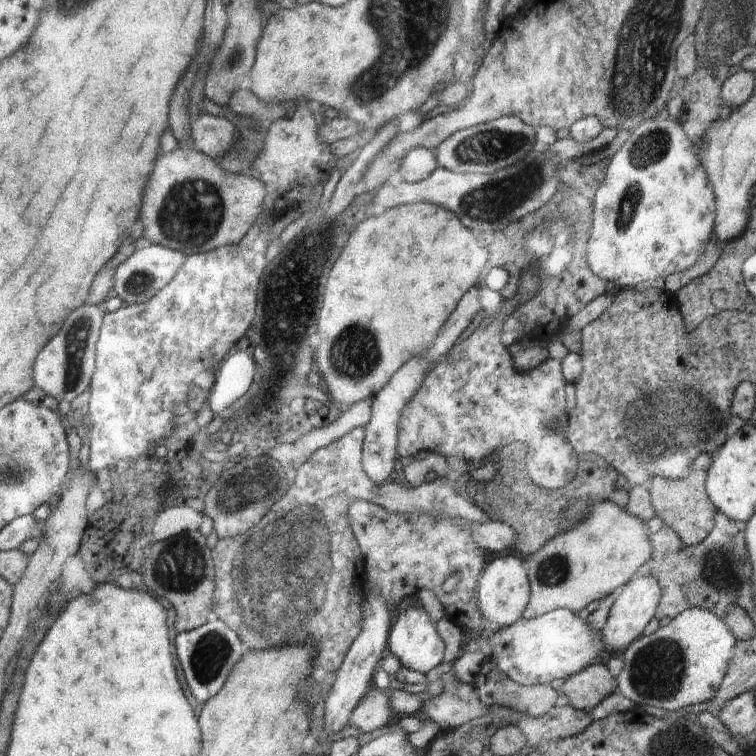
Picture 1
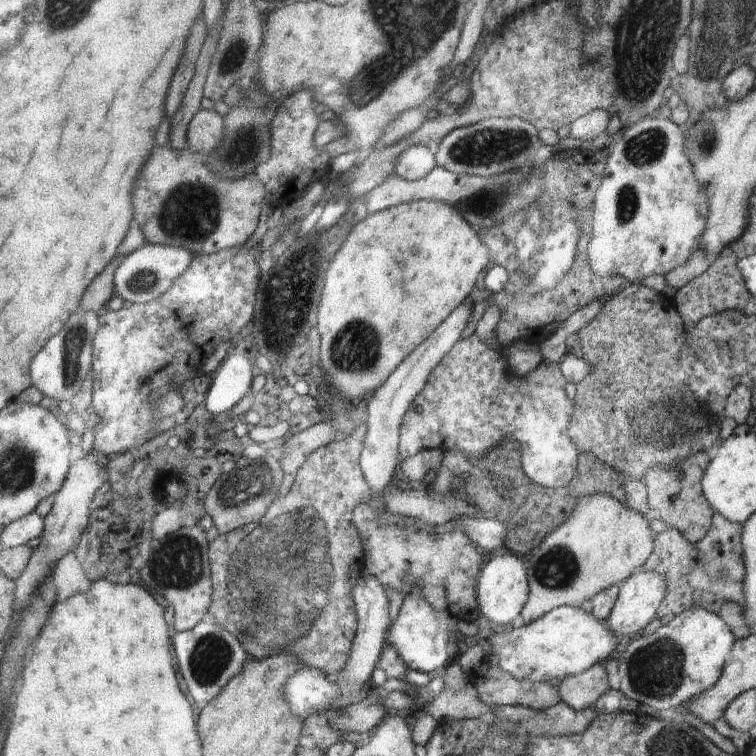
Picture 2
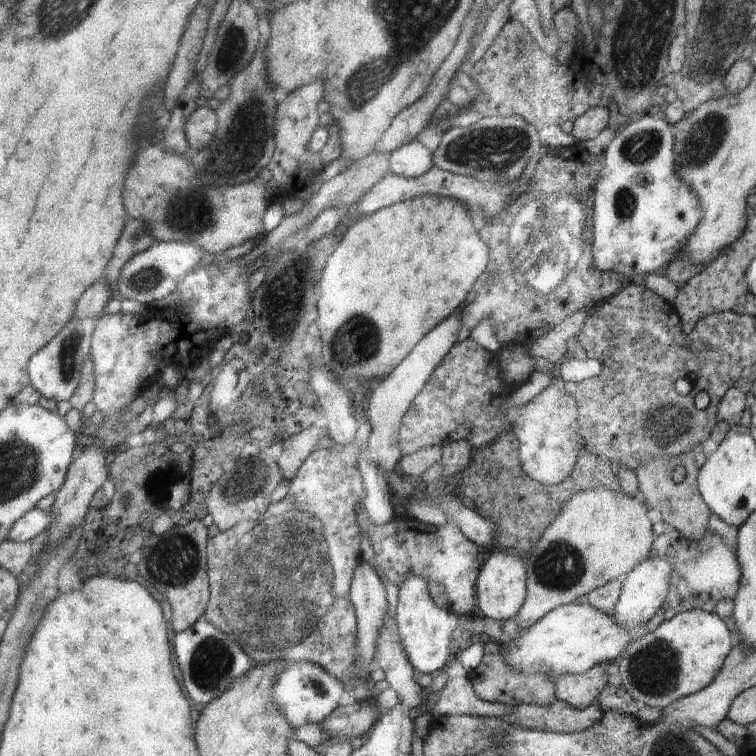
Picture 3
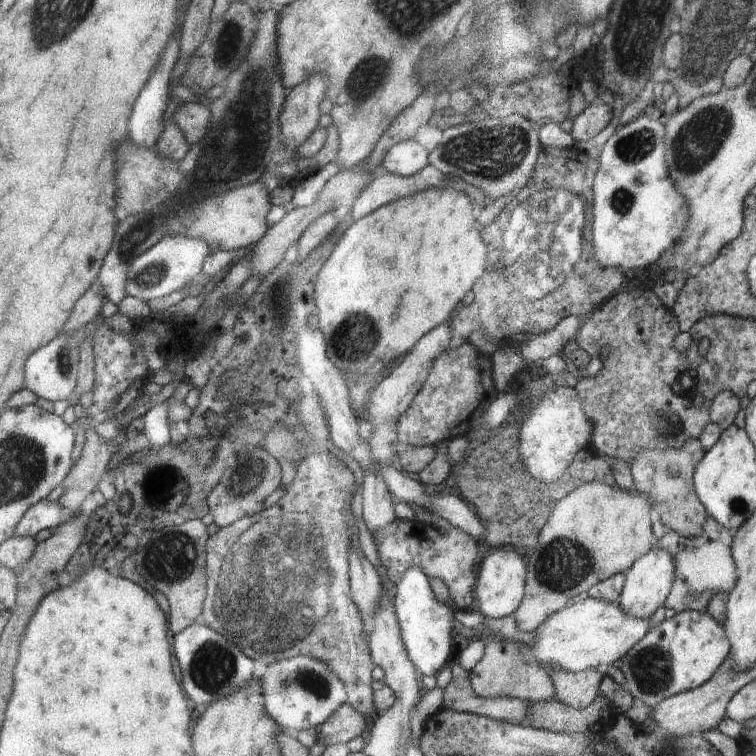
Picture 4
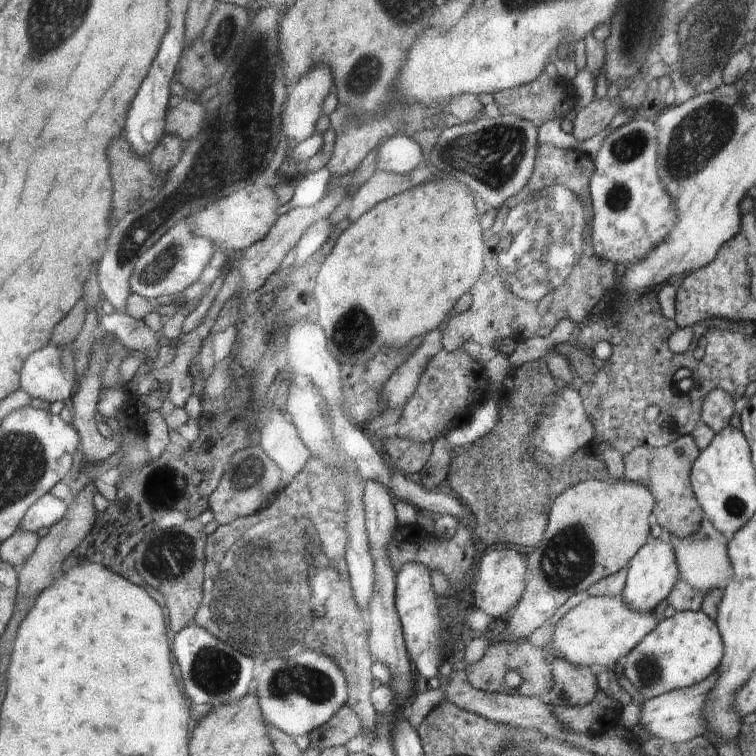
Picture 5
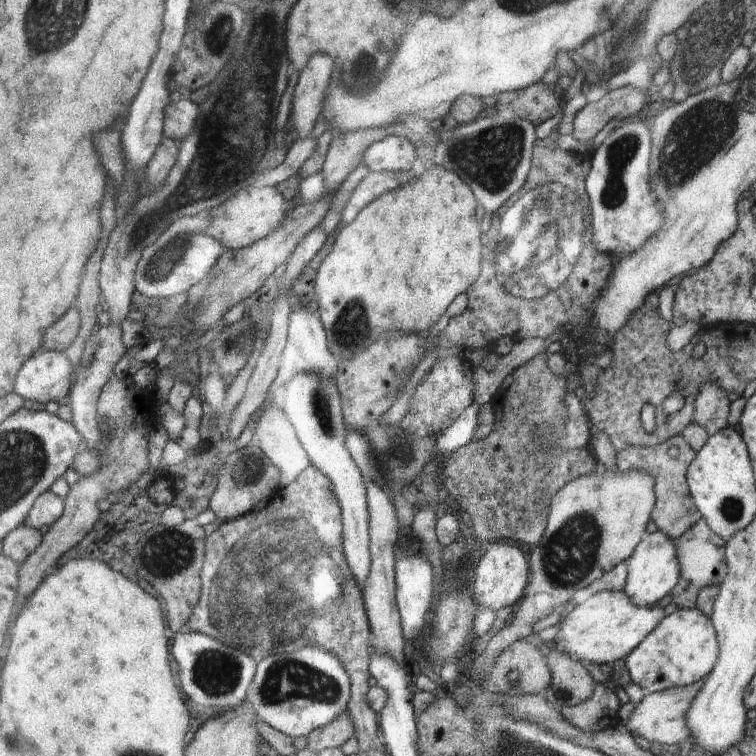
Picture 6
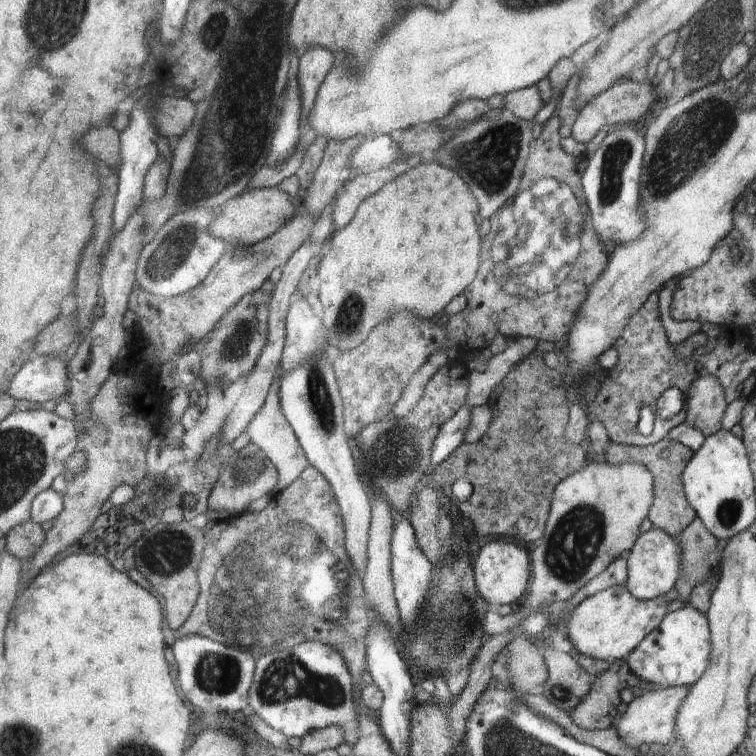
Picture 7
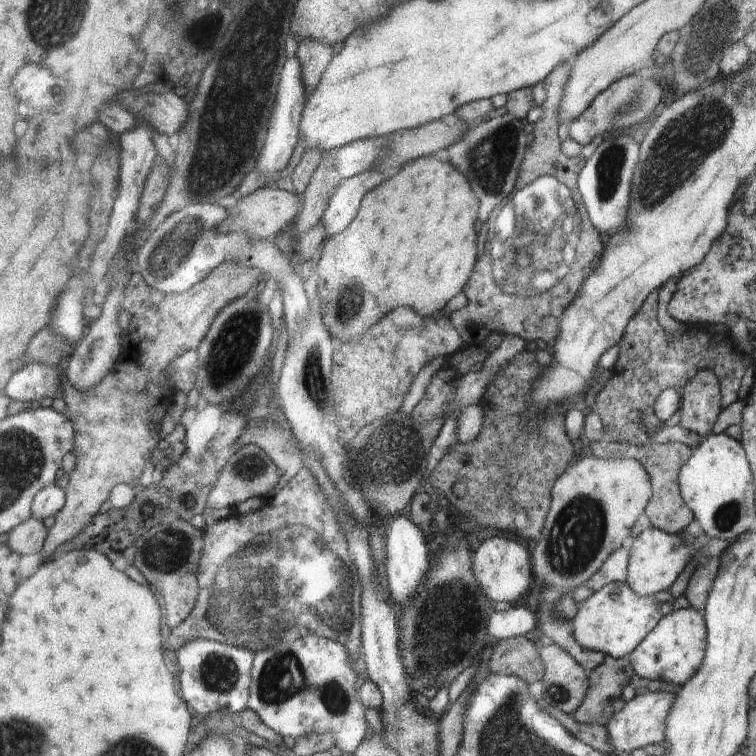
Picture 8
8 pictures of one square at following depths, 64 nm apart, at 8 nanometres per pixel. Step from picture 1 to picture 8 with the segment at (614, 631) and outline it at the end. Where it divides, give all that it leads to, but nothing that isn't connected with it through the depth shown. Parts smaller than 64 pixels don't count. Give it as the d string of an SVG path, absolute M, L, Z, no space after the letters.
M649 527L636 534L629 547L627 577L625 582L637 595L644 597L670 590L672 584L693 556L694 543L686 542L681 534L668 534L656 527Z

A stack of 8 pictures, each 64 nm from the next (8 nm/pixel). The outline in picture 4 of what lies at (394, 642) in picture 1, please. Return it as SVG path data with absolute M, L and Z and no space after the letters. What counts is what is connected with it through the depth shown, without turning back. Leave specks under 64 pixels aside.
M408 569L396 584L395 590L395 613L399 619L407 654L419 676L434 675L450 658L452 620L455 614L452 614L448 604L438 604L434 600L427 575L418 569Z

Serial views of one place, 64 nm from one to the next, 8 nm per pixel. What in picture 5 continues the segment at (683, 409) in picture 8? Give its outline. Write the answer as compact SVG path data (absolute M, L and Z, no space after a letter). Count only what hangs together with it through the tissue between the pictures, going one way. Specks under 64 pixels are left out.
M712 389L703 402L702 423L706 423L714 432L720 432L728 426L734 414L734 400L728 391Z

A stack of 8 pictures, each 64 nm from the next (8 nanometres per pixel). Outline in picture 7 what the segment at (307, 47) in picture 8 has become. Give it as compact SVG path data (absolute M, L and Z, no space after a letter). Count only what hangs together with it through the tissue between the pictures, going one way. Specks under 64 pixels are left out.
M314 48L307 50L299 57L299 72L297 75L298 86L300 86L300 96L302 102L300 128L303 131L310 128L309 114L313 110L313 104L318 94L318 88L330 68L334 66L334 56L328 50Z

